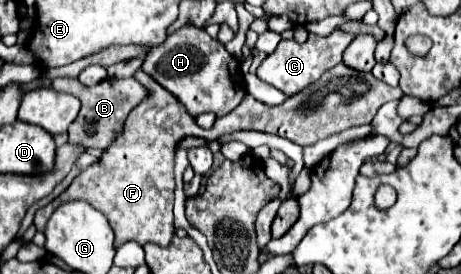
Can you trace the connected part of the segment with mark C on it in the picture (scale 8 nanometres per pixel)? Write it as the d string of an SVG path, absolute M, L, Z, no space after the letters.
M342 29L330 33L328 37L320 37L320 35L308 35L306 43L296 43L294 39L290 41L280 41L276 51L272 55L268 55L262 65L258 67L258 79L266 81L270 85L274 85L276 89L280 89L286 95L296 95L298 91L302 91L304 87L308 87L310 83L318 81L324 71L330 71L330 67L342 63L342 53L346 51L346 47L354 41L356 35L346 33Z

